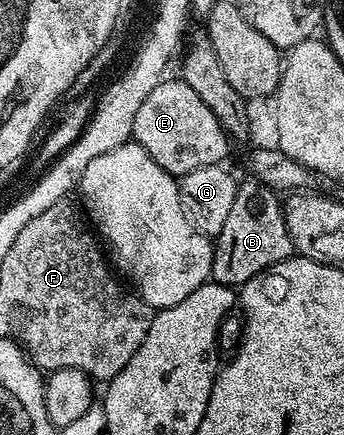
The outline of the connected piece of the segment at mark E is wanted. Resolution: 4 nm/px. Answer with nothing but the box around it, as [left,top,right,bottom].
[131,78,229,177]

